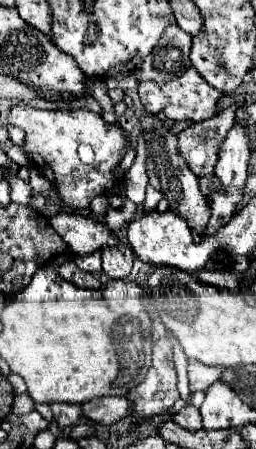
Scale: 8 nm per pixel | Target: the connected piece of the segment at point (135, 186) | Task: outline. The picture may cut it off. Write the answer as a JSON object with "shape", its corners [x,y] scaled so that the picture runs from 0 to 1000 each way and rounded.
{"shape":[[[543,314],[535,327],[535,354],[512,367],[512,376],[488,385],[488,425],[496,439],[535,452],[543,461],[559,461],[566,448],[566,416],[574,416],[574,390],[566,390],[566,323]]]}

